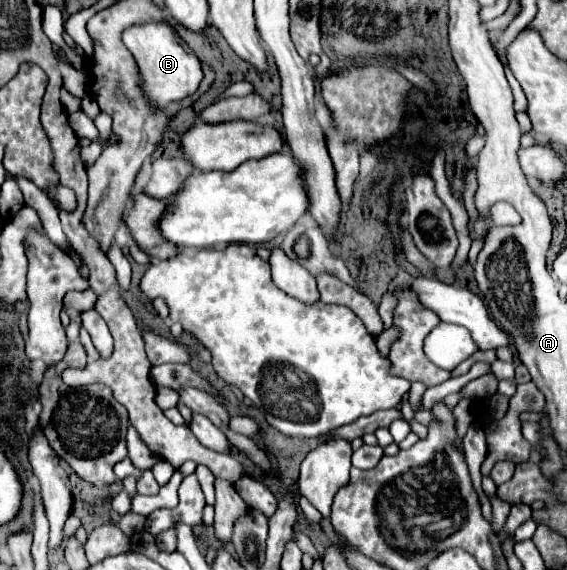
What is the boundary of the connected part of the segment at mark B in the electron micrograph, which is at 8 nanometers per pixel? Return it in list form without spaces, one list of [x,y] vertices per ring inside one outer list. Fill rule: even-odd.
[[[145,21],[141,25],[131,25],[123,33],[123,43],[135,57],[139,75],[143,79],[141,89],[147,101],[155,103],[157,109],[165,109],[173,101],[183,101],[199,89],[203,79],[201,61],[167,21]]]

